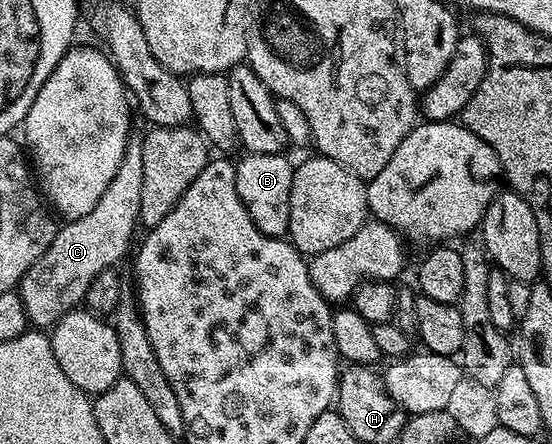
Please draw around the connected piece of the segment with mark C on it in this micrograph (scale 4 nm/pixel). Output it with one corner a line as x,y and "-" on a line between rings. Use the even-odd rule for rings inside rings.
130,139
120,161
116,175
96,202
96,207
80,218
67,220
55,232
52,243
16,286
22,298
27,322
35,330
46,331
58,324
66,313
85,302
88,286
100,271
115,268
118,260
129,254
134,228
139,228
140,191
144,191
144,151
141,140
-
130,249
130,250
129,250

